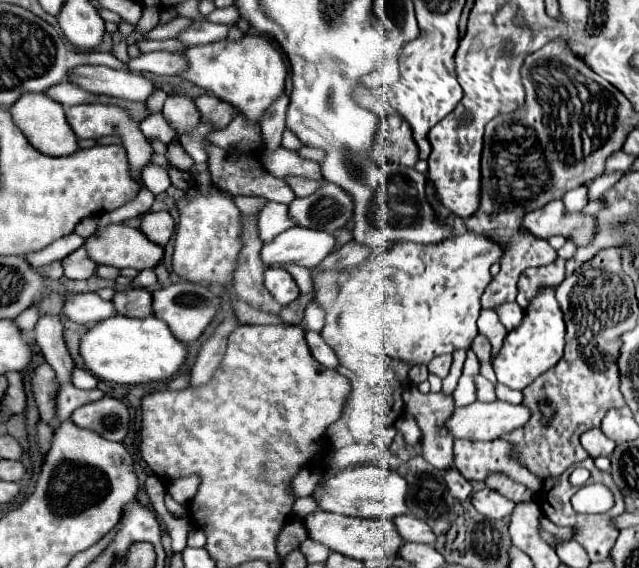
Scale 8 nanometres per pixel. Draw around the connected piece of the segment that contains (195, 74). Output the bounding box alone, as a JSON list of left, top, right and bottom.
[179,35,287,123]

